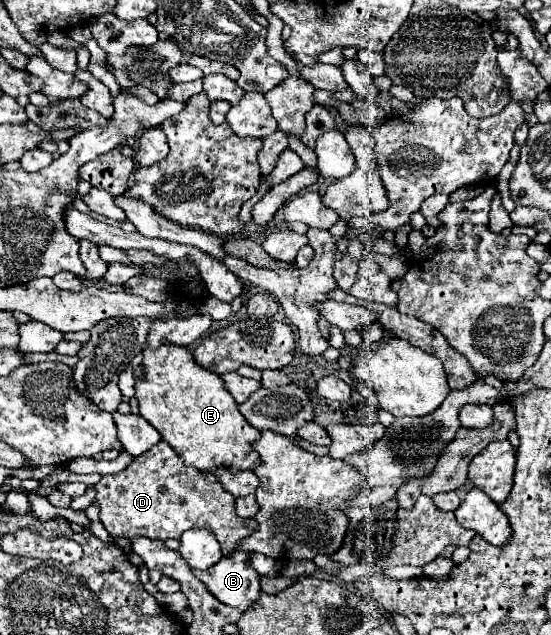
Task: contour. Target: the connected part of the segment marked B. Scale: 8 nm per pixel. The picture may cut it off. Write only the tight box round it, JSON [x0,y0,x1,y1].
[192,552,262,612]

